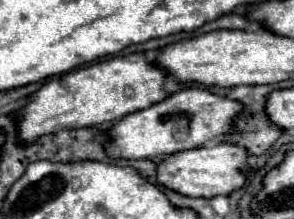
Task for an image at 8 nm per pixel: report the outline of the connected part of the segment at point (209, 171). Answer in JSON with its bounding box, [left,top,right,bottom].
[156,143,248,197]

